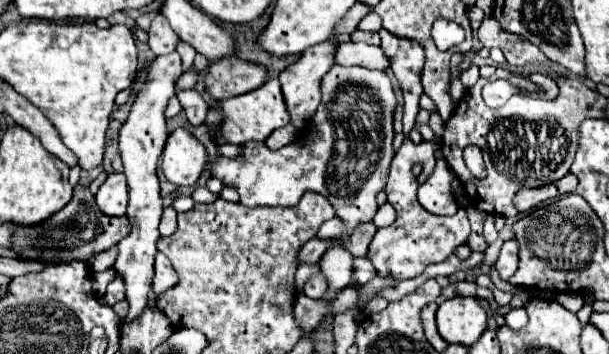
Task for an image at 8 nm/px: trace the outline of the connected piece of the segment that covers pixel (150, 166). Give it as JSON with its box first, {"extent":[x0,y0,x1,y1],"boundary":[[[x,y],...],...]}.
{"extent":[114,50,182,322],"boundary":[[[174,50],[170,54],[154,58],[148,74],[148,82],[138,92],[128,120],[120,128],[120,152],[124,162],[124,174],[128,178],[128,210],[126,218],[130,222],[130,234],[118,242],[118,258],[114,270],[122,276],[126,286],[126,300],[130,310],[124,322],[132,322],[140,318],[140,314],[148,308],[148,292],[154,276],[154,256],[156,256],[156,242],[160,238],[158,222],[162,214],[162,198],[160,198],[160,184],[156,176],[156,164],[162,154],[164,142],[168,138],[166,130],[166,106],[168,100],[174,96],[176,82],[182,76],[182,60],[180,54]]]}

